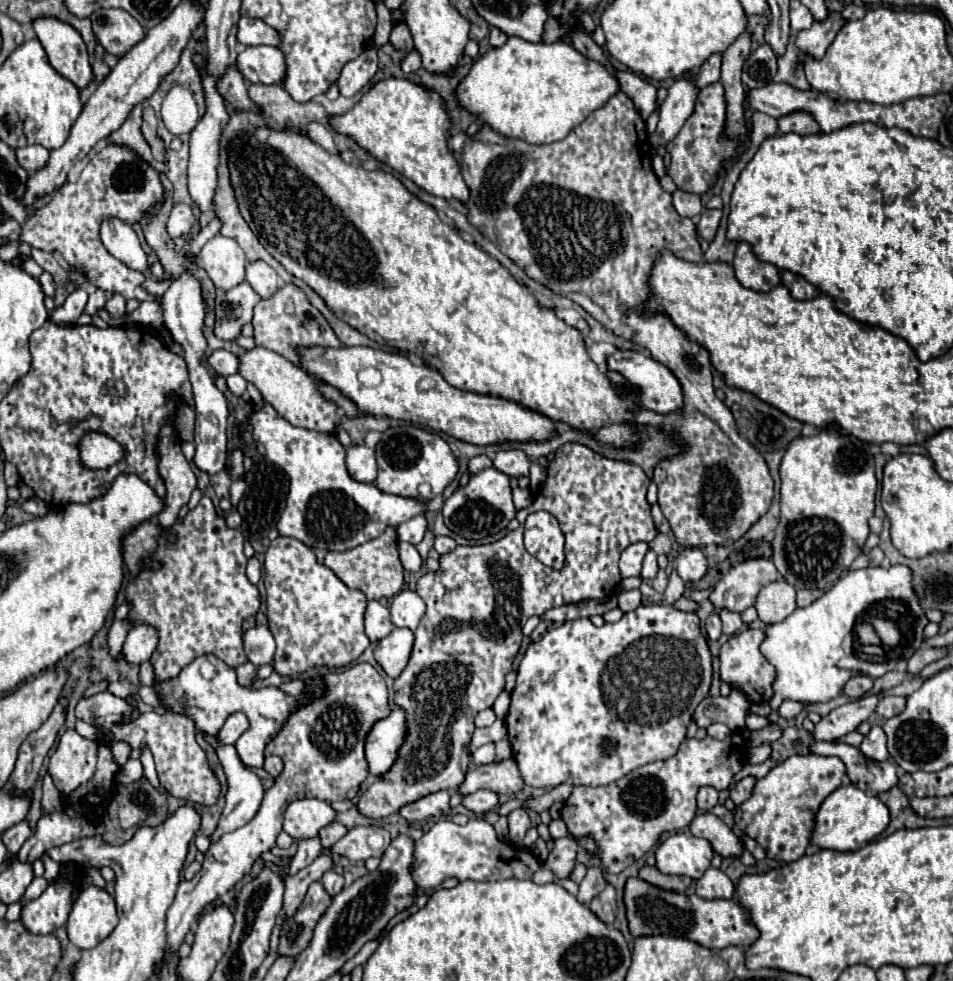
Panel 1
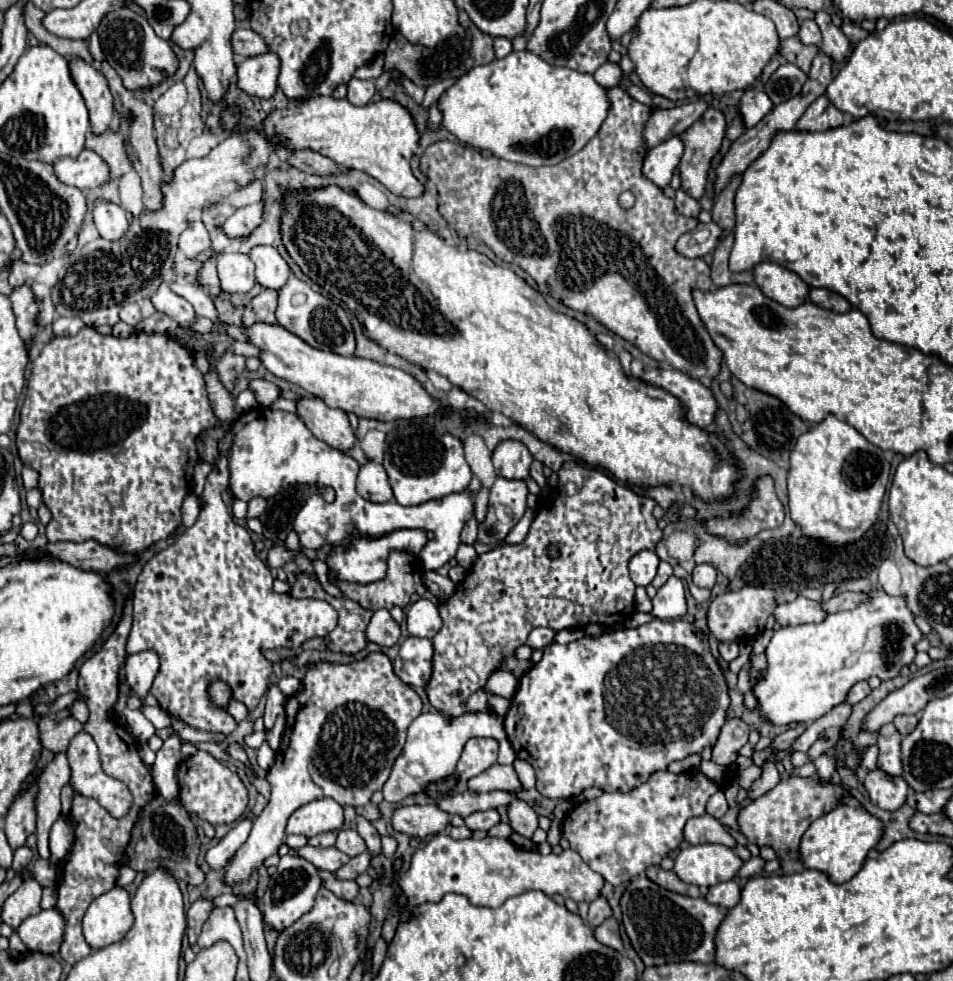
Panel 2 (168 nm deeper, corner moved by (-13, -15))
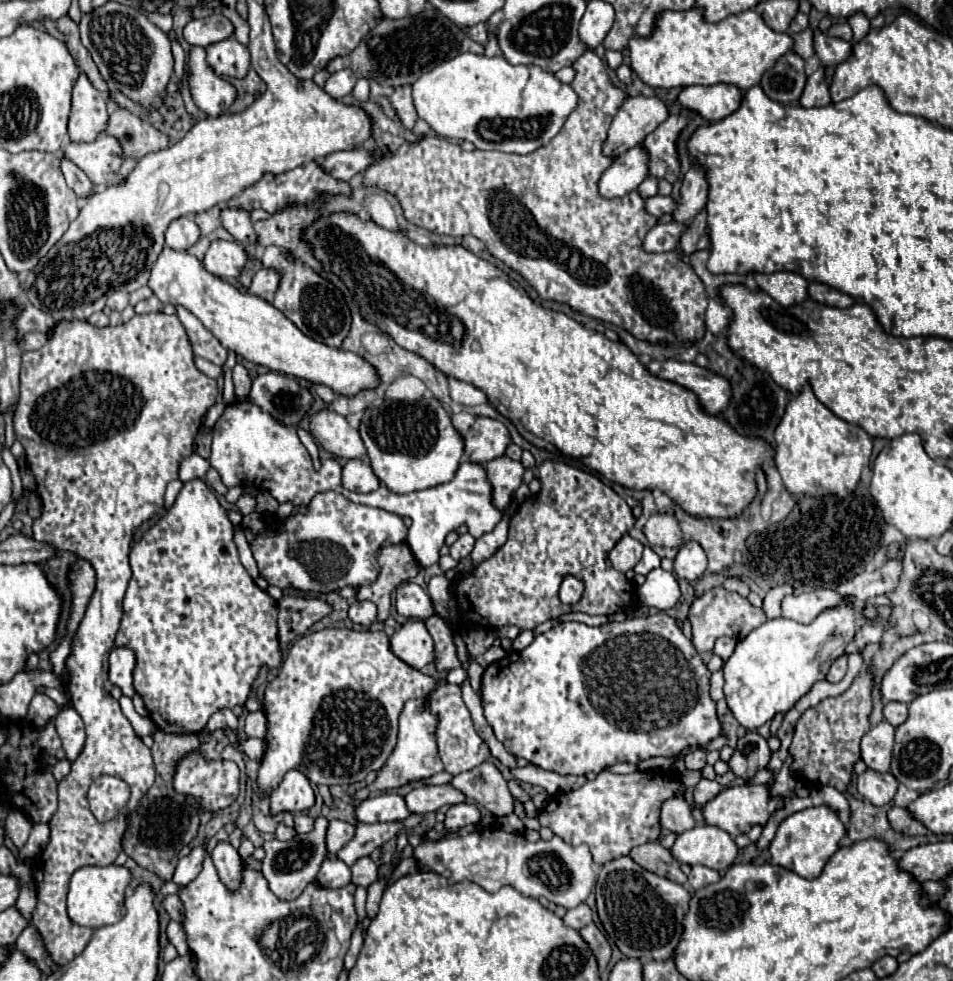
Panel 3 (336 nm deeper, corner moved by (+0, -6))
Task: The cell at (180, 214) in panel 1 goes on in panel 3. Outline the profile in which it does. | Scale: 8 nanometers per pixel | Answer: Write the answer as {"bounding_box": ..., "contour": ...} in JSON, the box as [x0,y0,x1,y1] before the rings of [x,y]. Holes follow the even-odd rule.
{"bounding_box":[166,216,200,252],"contour":[[[192,216],[176,218],[174,222],[170,222],[170,226],[166,230],[166,244],[172,250],[180,250],[180,252],[188,250],[198,238],[200,238],[200,230]]]}

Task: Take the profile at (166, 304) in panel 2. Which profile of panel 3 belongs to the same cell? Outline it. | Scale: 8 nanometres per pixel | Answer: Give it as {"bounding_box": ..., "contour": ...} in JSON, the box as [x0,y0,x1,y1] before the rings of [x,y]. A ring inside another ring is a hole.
{"bounding_box":[176,306,226,366],"contour":[[[176,306],[176,316],[188,334],[194,354],[214,362],[216,366],[224,366],[226,348],[218,342],[218,338],[214,338],[214,334],[210,334],[210,330],[206,330],[202,322],[198,322],[198,318],[194,318],[194,314],[190,314],[190,310],[184,306]]]}

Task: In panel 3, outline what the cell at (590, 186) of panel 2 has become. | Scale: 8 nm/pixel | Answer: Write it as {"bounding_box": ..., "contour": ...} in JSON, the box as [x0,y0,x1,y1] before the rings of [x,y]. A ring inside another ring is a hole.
{"bounding_box":[362,50,706,344],"contour":[[[588,50],[586,54],[582,54],[582,58],[578,58],[578,62],[574,62],[574,68],[576,68],[576,78],[572,82],[574,86],[574,92],[578,94],[580,102],[578,102],[578,110],[574,110],[574,114],[570,114],[570,118],[566,120],[566,126],[560,130],[558,138],[554,138],[554,142],[550,142],[550,146],[542,146],[542,150],[536,150],[534,154],[526,154],[526,156],[518,156],[518,154],[502,154],[502,152],[484,152],[484,150],[474,150],[474,152],[464,152],[458,144],[452,144],[450,140],[446,138],[440,138],[440,136],[422,136],[418,138],[418,142],[414,144],[402,144],[398,148],[396,154],[384,158],[380,164],[376,162],[374,166],[370,166],[364,176],[362,176],[362,182],[366,186],[378,186],[386,192],[392,192],[396,194],[396,198],[400,200],[402,208],[404,208],[404,216],[408,222],[416,224],[416,226],[422,226],[422,228],[428,228],[436,234],[448,234],[448,236],[454,236],[454,234],[470,234],[470,236],[476,236],[484,242],[486,250],[502,260],[506,266],[510,266],[512,270],[516,270],[518,274],[522,274],[530,286],[538,292],[538,296],[542,300],[556,300],[556,302],[566,302],[572,310],[584,314],[584,316],[590,316],[590,318],[596,318],[596,320],[602,320],[602,322],[608,322],[608,324],[616,324],[618,328],[624,328],[626,332],[630,332],[636,340],[644,340],[644,342],[650,342],[650,344],[698,344],[702,338],[704,338],[704,332],[706,332],[706,292],[704,292],[704,284],[702,280],[698,278],[698,274],[694,272],[694,268],[690,264],[686,264],[682,260],[682,256],[678,252],[664,252],[664,254],[652,254],[652,252],[646,252],[644,250],[644,238],[646,234],[658,224],[658,218],[648,214],[646,208],[644,208],[644,202],[646,198],[640,196],[638,190],[626,194],[624,198],[602,198],[600,192],[598,192],[598,182],[602,178],[602,174],[606,172],[606,168],[612,166],[612,158],[606,156],[602,152],[602,146],[606,142],[606,136],[608,136],[608,128],[610,128],[610,122],[612,118],[616,116],[618,108],[622,106],[622,102],[628,98],[628,94],[620,88],[616,88],[610,78],[608,78],[608,70],[606,70],[606,64],[592,52]]]}

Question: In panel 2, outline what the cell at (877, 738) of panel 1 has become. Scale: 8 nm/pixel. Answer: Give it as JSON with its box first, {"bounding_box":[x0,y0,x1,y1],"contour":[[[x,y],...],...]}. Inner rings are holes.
{"bounding_box":[877,733,901,775],"contour":[[[893,733],[891,737],[879,737],[877,747],[879,747],[879,761],[877,767],[885,771],[887,775],[901,775],[901,735]]]}

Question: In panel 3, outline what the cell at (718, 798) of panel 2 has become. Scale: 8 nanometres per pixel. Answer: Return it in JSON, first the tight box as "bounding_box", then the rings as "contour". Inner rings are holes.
{"bounding_box":[694,778,722,804],"contour":[[[702,778],[696,788],[694,788],[694,802],[696,804],[706,804],[710,802],[718,792],[722,790],[722,786],[716,782],[716,780],[706,780]]]}

